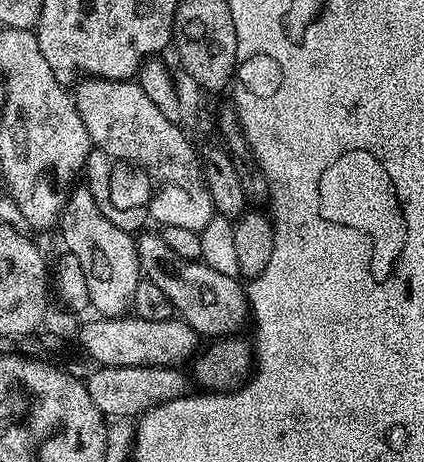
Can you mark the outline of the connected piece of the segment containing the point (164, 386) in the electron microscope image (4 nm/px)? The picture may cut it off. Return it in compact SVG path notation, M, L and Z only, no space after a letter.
M104 366L97 367L85 379L86 391L101 413L113 418L137 419L154 406L191 393L192 382L185 369L176 366Z

